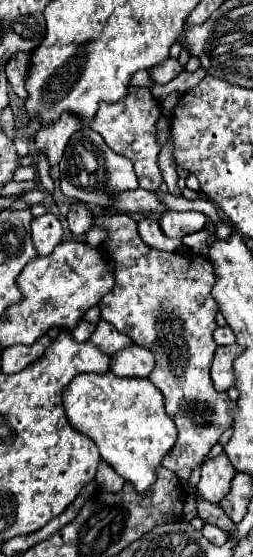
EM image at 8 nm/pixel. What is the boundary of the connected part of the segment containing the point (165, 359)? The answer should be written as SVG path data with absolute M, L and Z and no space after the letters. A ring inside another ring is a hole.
M125 213L95 217L93 225L107 231L101 251L115 275L113 291L99 301L101 321L109 321L119 333L133 337L137 345L149 347L155 355L155 367L149 381L163 393L165 411L179 431L175 447L163 457L161 465L173 473L183 467L195 469L203 457L209 455L221 433L231 427L233 419L229 411L235 407L227 393L217 393L213 389L209 377L217 347L213 341L213 331L217 329L217 303L211 297L211 289L217 281L215 269L203 255L181 257L177 253L149 249L137 233L137 221Z

